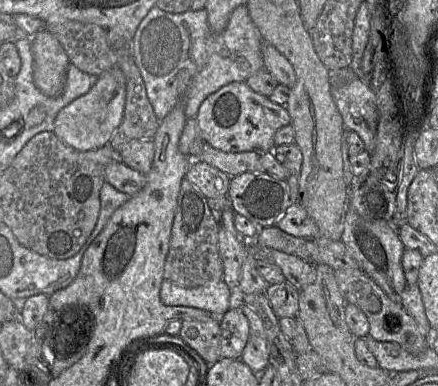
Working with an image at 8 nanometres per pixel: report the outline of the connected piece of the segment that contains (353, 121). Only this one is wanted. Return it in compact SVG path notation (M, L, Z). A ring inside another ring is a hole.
M356 77L348 85L333 88L332 95L346 130L355 131L368 152L376 145L379 115L372 89Z

